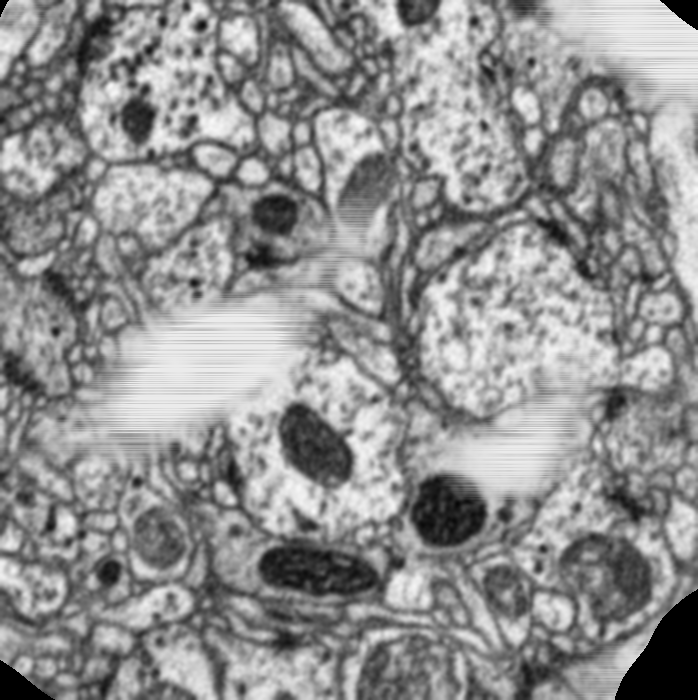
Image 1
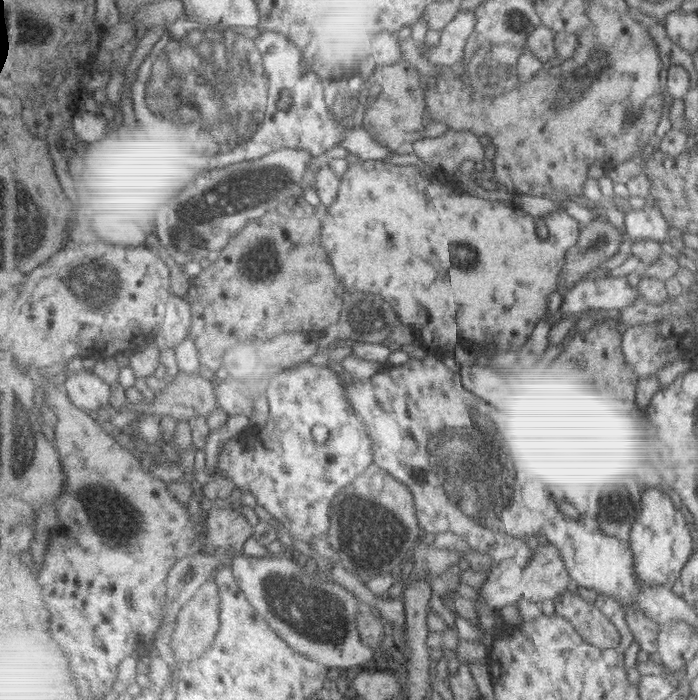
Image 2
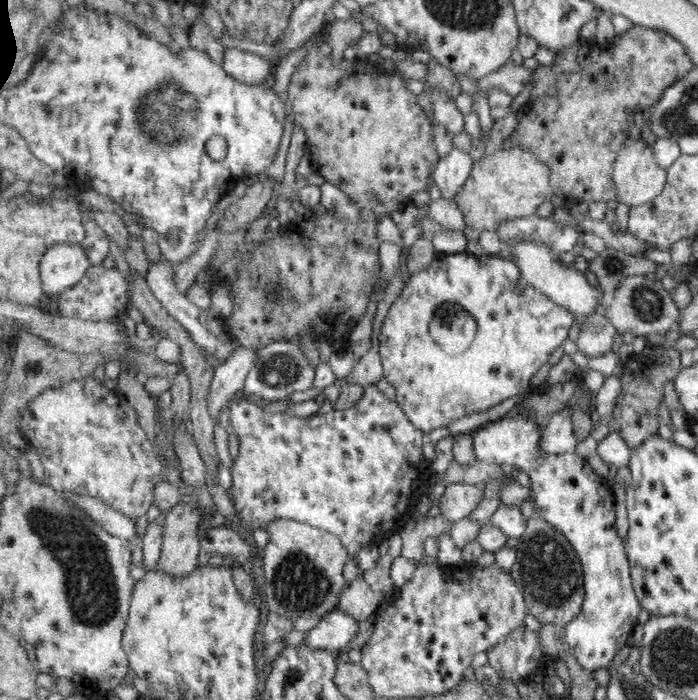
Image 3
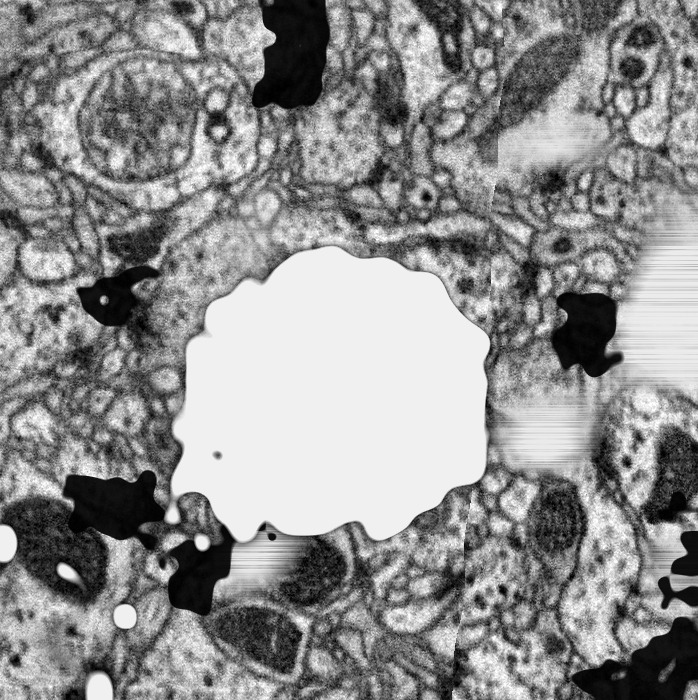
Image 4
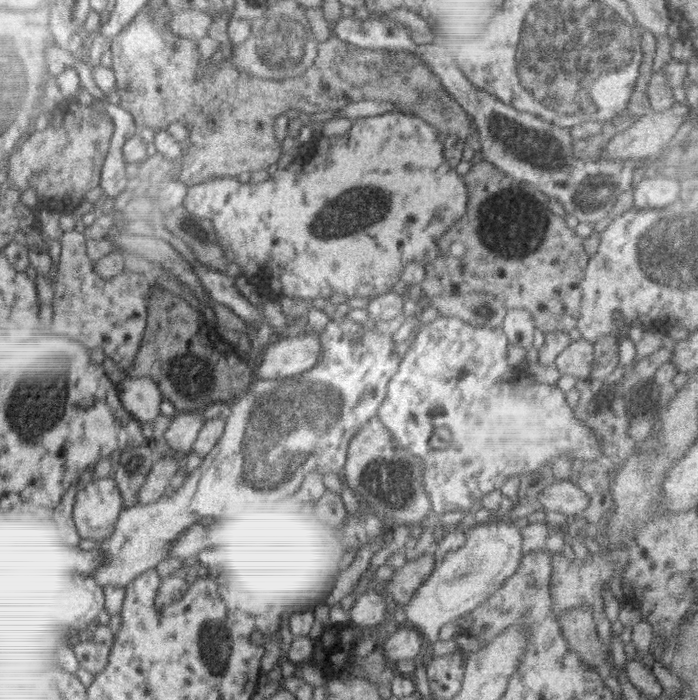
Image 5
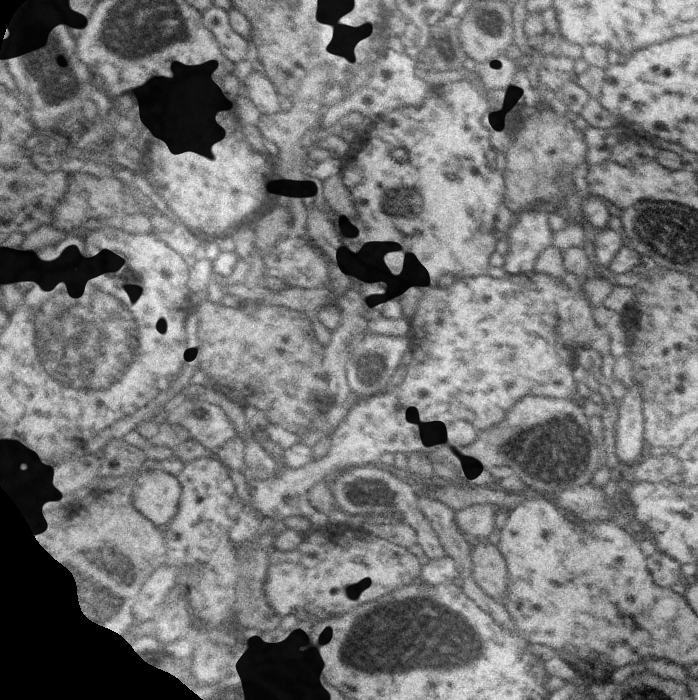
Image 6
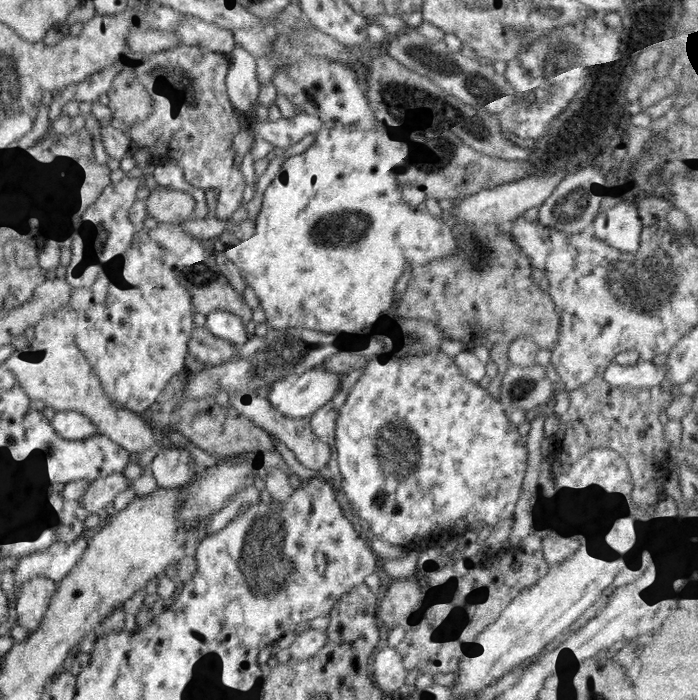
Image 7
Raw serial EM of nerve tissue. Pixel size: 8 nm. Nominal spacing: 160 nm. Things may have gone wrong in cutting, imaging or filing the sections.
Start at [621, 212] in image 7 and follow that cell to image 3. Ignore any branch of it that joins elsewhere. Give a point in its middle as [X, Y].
[65, 265]

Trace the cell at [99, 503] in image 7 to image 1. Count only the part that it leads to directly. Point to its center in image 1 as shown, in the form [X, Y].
[273, 130]

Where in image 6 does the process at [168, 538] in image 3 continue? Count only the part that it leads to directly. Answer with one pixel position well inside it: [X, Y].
[491, 566]

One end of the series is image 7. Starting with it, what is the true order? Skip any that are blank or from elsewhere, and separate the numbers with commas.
7, 1, 5, 2, 4, 6, 3

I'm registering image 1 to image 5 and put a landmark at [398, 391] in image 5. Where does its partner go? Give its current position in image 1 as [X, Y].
[442, 308]

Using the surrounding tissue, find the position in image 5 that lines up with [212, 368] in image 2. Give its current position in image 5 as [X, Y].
[561, 331]

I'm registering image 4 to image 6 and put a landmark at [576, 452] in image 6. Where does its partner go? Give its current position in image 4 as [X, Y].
[310, 594]

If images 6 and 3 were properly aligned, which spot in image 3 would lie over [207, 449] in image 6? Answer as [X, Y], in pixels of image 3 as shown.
[134, 274]

